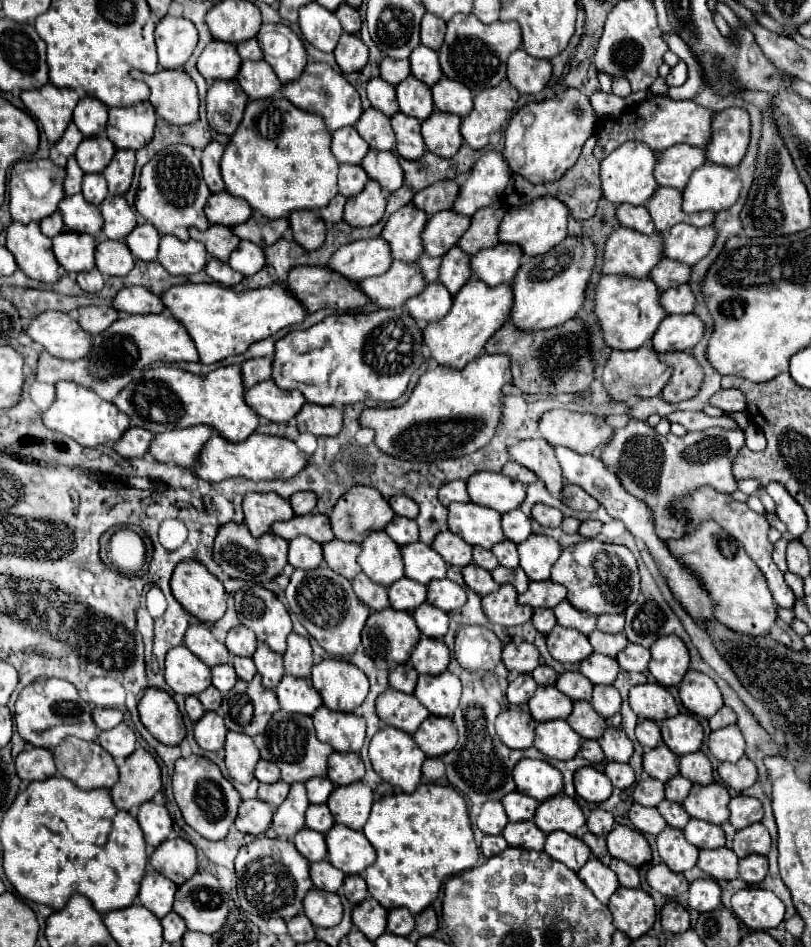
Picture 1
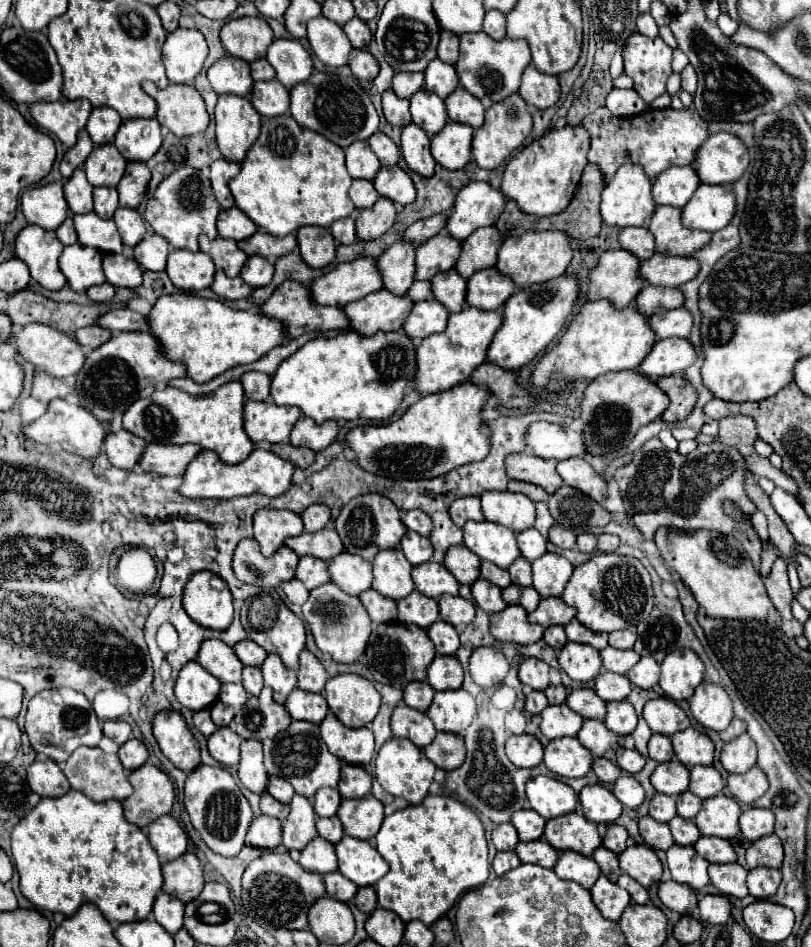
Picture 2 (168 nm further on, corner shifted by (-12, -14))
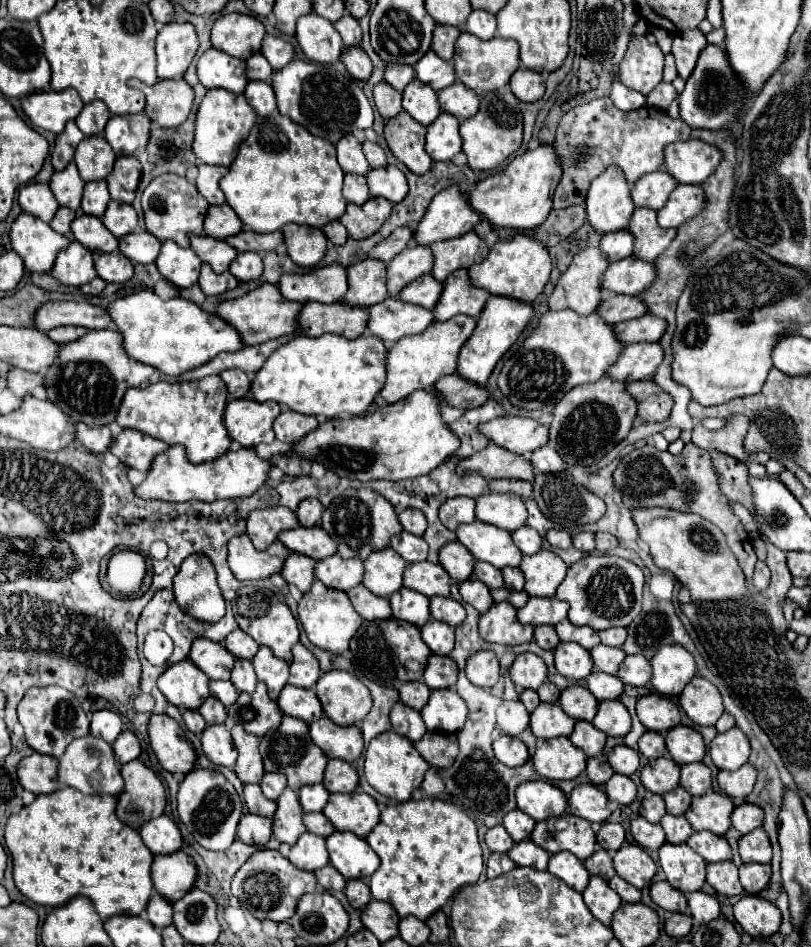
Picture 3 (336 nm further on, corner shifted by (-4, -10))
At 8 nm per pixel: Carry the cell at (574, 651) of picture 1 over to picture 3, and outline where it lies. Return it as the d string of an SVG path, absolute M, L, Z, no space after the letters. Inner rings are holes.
M560 643L554 651L554 665L560 675L580 681L592 673L592 657L578 643Z

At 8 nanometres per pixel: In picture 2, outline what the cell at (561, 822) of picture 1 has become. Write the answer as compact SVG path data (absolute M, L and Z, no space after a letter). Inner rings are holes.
M568 813L568 815L548 819L544 837L558 851L570 849L582 855L592 855L594 849L602 843L596 823L584 819L578 813Z

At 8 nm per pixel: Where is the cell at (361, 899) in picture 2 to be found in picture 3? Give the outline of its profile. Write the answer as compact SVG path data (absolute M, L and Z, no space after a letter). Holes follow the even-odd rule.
M350 879L350 881L346 883L344 893L346 893L346 897L348 897L348 903L350 903L354 909L364 909L364 907L370 903L370 899L372 899L368 883L362 881L362 879Z

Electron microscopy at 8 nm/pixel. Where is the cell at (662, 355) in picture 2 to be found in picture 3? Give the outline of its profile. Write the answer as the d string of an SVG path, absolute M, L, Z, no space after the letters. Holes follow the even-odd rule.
M660 343L628 345L628 347L622 347L618 359L606 371L606 377L620 383L650 379L656 367L662 363L662 359L664 359L664 353Z

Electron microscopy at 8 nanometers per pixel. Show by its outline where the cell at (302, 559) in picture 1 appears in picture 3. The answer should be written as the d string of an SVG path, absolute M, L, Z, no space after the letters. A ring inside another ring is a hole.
M290 553L288 559L284 561L280 575L286 579L286 583L296 585L302 593L306 593L314 583L314 563L316 561L308 559L306 555Z

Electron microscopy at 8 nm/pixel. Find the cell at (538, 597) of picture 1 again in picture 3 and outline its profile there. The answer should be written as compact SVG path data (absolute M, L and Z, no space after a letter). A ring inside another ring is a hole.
M530 597L528 603L518 609L518 621L526 625L556 625L568 615L568 603L548 597Z

